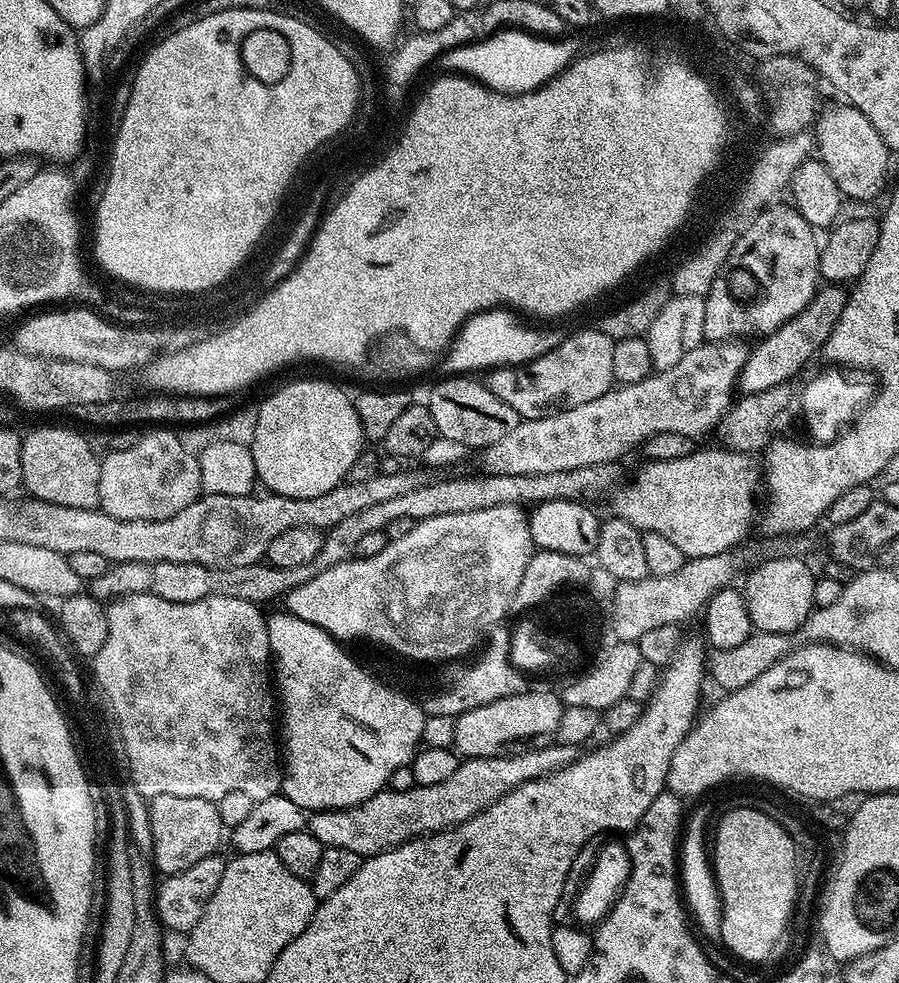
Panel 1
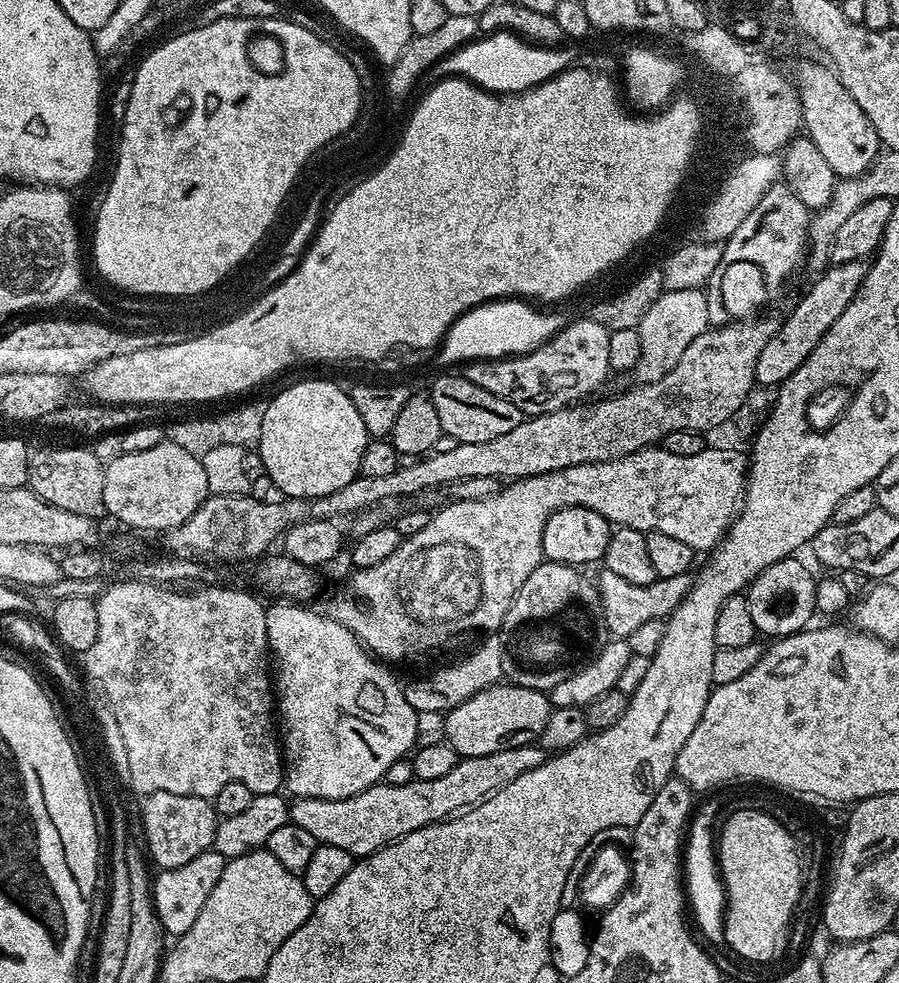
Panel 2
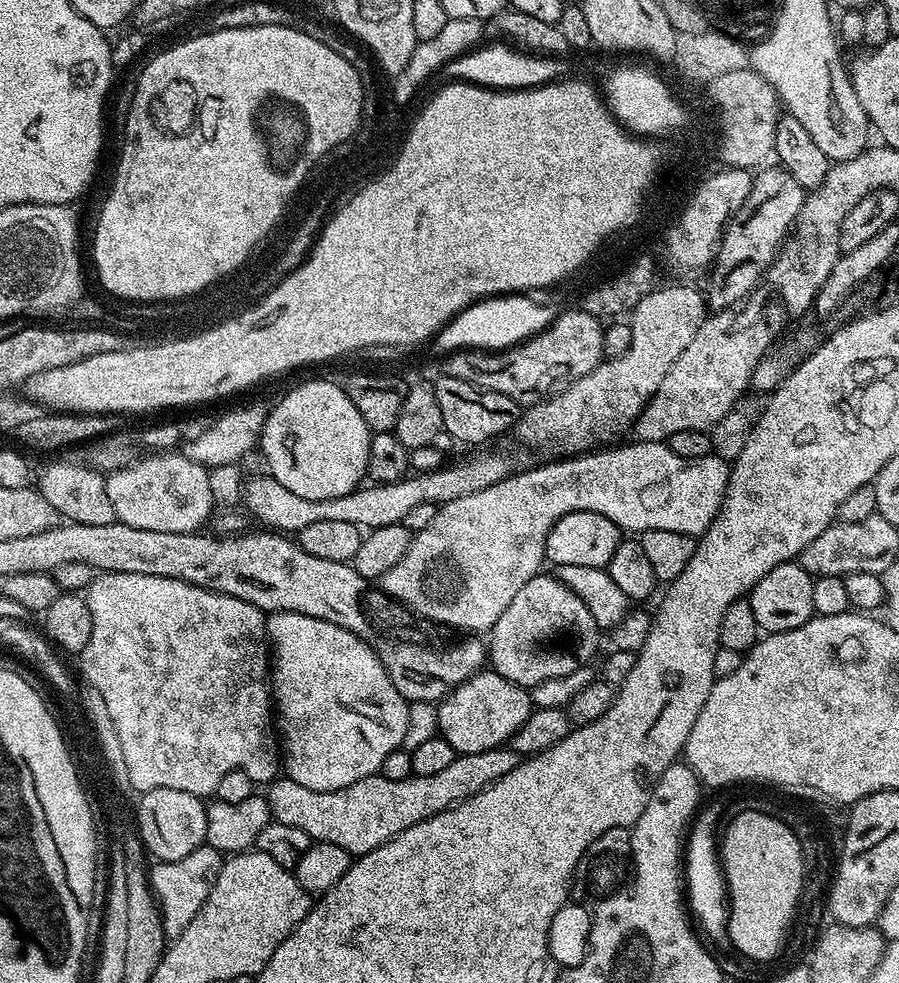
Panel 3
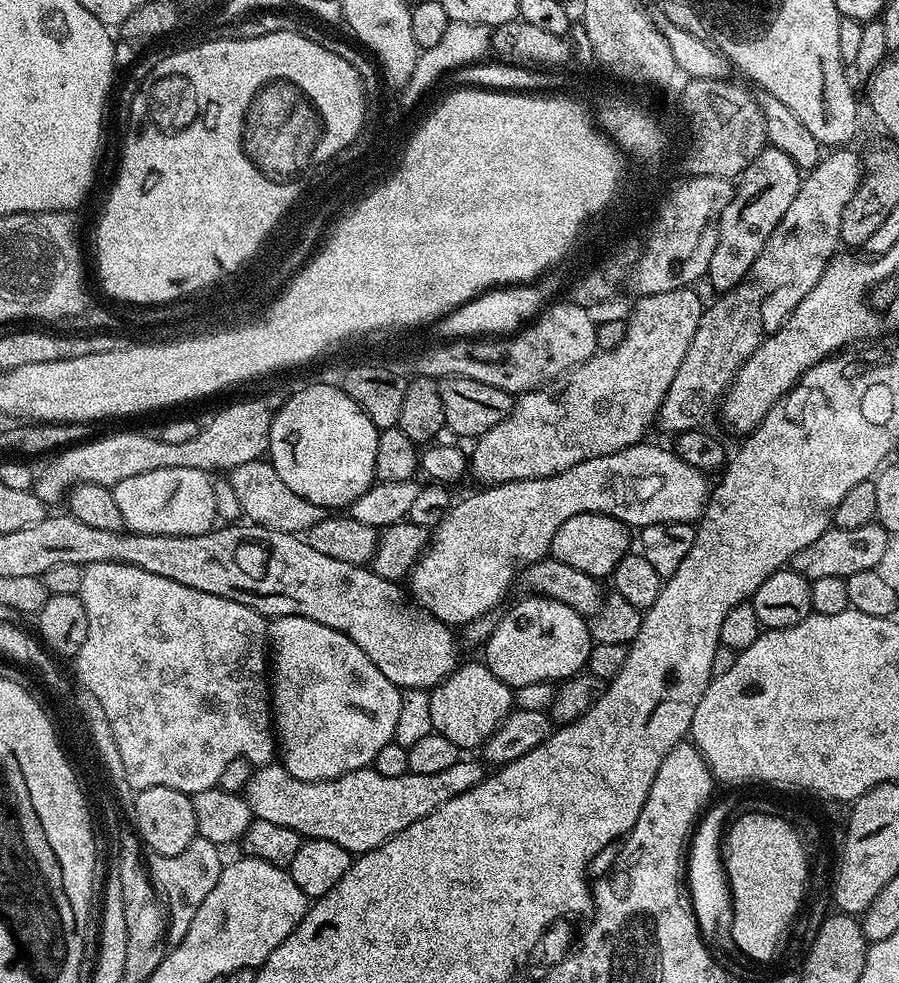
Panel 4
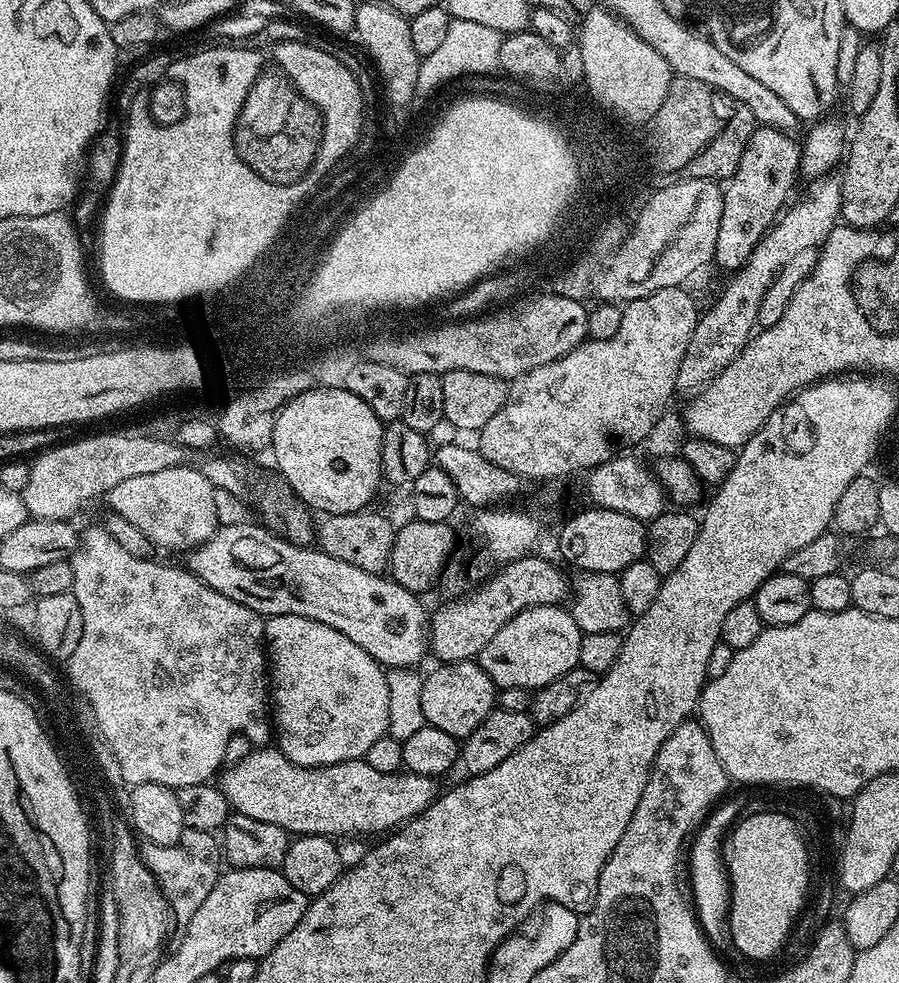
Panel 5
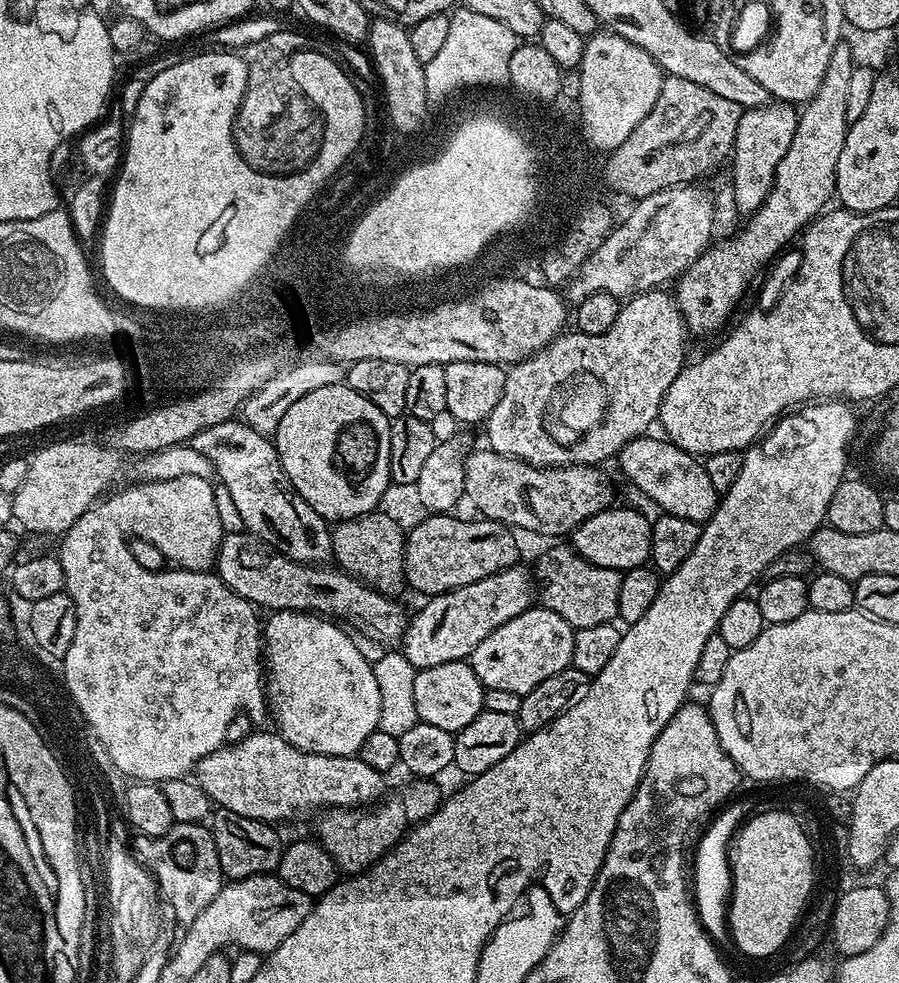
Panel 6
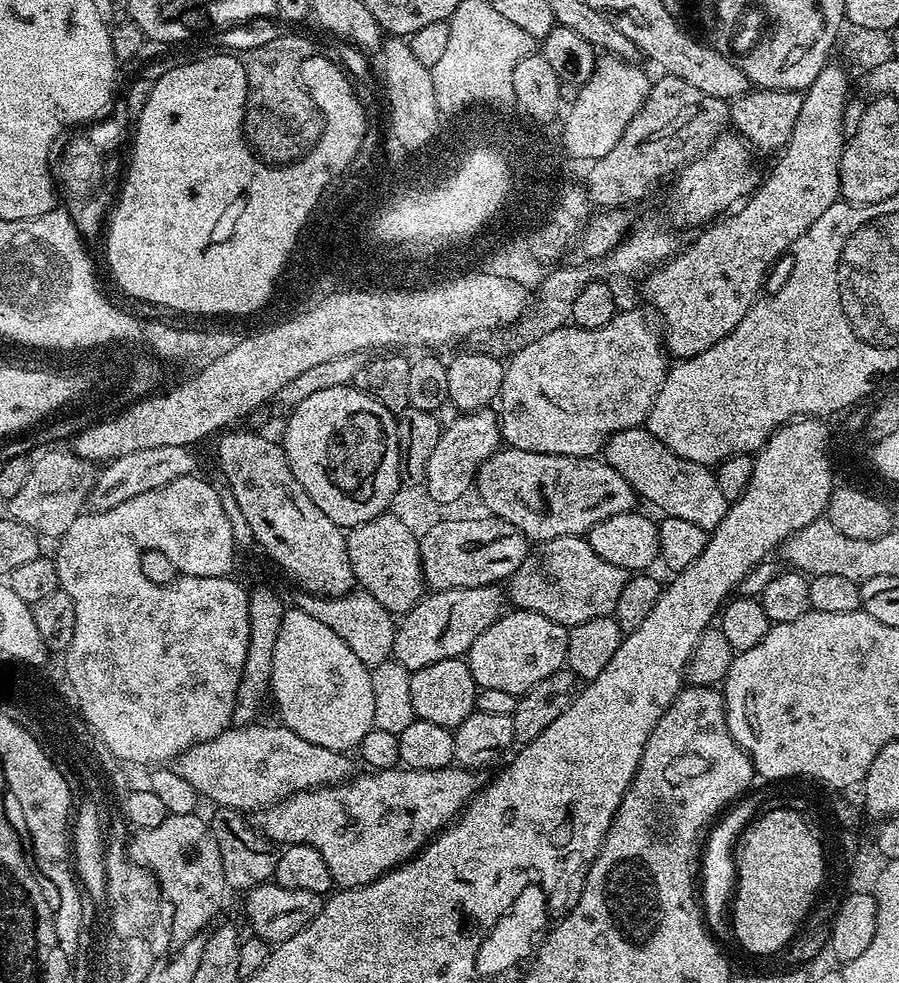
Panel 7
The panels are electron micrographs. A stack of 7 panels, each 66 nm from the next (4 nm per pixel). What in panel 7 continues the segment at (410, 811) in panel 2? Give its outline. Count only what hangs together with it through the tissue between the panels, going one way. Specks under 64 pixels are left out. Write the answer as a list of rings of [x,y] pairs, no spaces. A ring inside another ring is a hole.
[[[255,722],[244,728],[229,726],[206,742],[187,748],[174,761],[176,772],[186,778],[203,799],[205,796],[213,800],[213,805],[237,810],[263,810],[295,792],[339,784],[353,775],[354,769],[345,753],[314,746],[314,742],[298,738],[294,730],[279,723],[262,723]]]

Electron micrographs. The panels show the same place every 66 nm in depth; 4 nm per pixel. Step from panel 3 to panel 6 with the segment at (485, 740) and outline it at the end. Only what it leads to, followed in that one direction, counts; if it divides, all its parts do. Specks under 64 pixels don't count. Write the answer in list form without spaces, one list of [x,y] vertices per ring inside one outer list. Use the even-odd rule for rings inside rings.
[[[442,662],[442,666],[422,668],[414,678],[414,707],[418,709],[421,724],[439,726],[450,733],[461,732],[480,712],[485,711],[485,687],[478,682],[478,674],[474,674],[471,663]]]

